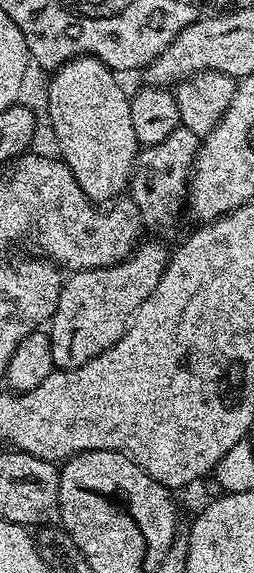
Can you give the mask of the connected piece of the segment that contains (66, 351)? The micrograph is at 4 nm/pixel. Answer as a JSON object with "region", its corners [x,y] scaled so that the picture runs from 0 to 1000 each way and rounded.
{"region":[[[571,419],[543,428],[512,449],[469,461],[276,476],[252,487],[232,531],[185,569],[213,640],[232,646],[291,646],[449,604],[492,583],[524,546],[555,536],[563,524],[579,524],[579,517],[594,517],[594,510],[610,510],[610,496],[626,496],[669,449],[661,435],[650,438],[626,424]]]}

